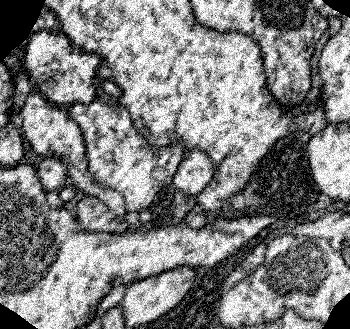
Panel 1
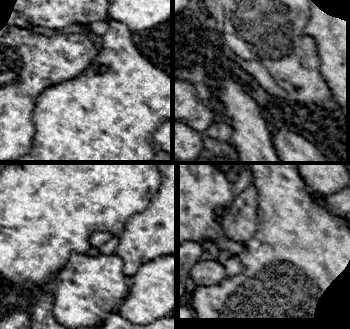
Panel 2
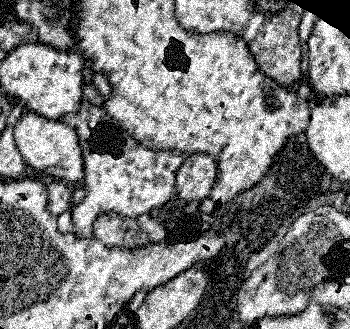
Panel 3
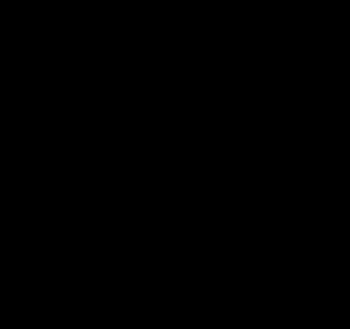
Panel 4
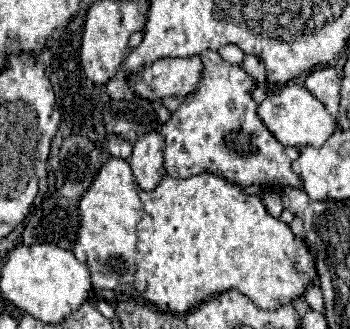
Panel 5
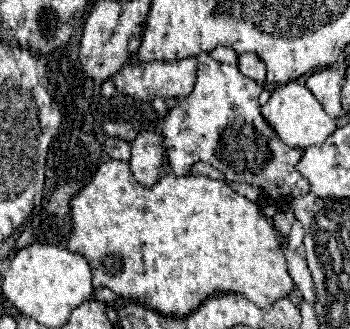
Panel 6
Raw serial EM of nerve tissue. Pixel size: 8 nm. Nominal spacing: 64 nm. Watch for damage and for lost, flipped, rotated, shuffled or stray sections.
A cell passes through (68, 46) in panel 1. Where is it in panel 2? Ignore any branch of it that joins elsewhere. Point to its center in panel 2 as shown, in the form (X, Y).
(87, 289)

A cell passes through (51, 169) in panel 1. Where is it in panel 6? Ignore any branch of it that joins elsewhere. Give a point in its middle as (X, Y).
(249, 65)

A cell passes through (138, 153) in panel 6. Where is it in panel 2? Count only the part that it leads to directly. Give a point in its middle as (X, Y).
(182, 143)

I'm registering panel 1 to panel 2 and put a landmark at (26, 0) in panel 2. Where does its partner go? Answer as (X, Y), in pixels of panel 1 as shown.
(349, 40)

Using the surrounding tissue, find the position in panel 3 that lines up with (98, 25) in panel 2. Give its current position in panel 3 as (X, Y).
(309, 91)

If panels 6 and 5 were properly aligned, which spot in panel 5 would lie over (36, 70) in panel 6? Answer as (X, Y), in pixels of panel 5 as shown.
(36, 70)

